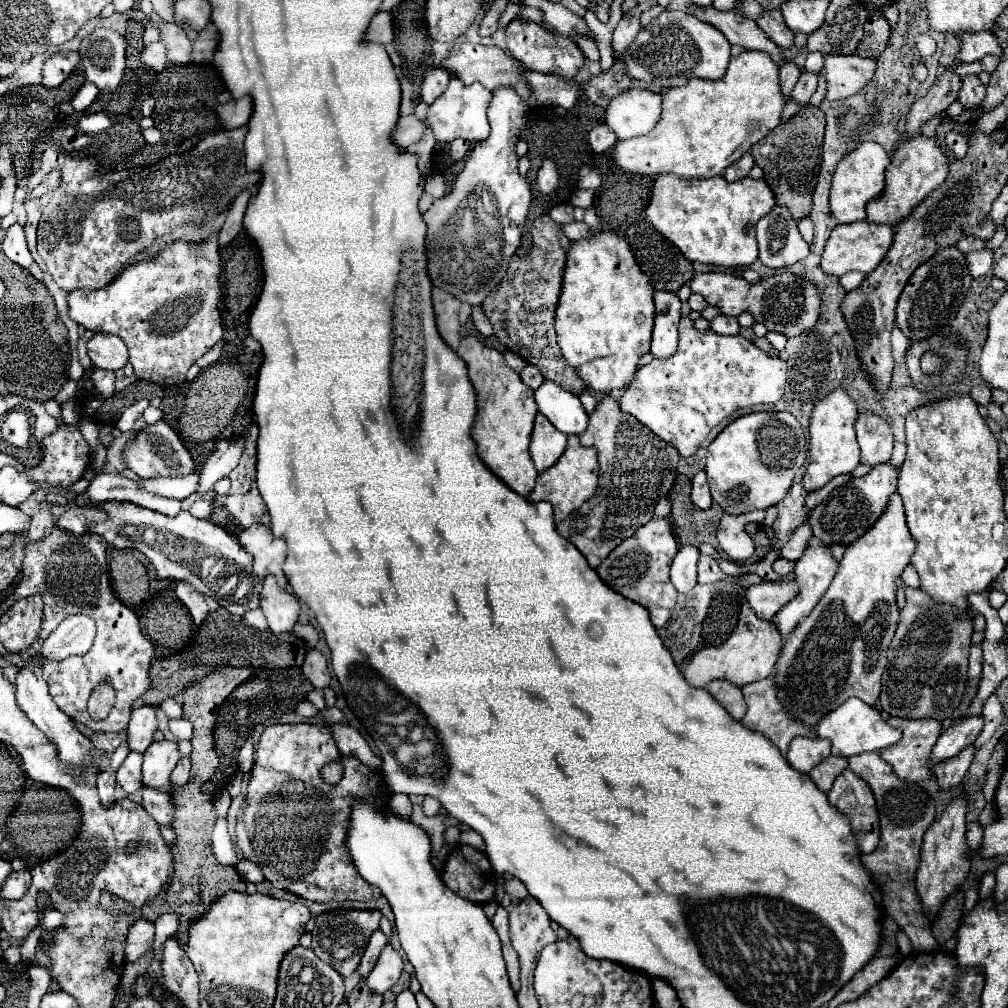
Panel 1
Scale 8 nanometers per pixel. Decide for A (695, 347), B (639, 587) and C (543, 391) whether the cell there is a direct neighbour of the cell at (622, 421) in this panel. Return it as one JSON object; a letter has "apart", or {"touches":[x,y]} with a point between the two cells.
{"A":{"touches":[649,429]},"B":{"touches":[624,539]},"C":{"touches":[586,426]}}

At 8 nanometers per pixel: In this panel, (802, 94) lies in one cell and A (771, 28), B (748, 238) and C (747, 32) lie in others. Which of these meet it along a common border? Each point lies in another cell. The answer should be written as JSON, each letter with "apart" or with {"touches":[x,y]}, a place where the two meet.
{"A":"apart","B":"apart","C":"apart"}

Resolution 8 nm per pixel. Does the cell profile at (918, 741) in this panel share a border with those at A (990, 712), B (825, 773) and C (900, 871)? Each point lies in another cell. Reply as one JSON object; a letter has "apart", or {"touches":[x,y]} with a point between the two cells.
{"A":"apart","B":"apart","C":{"touches":[893,770]}}

